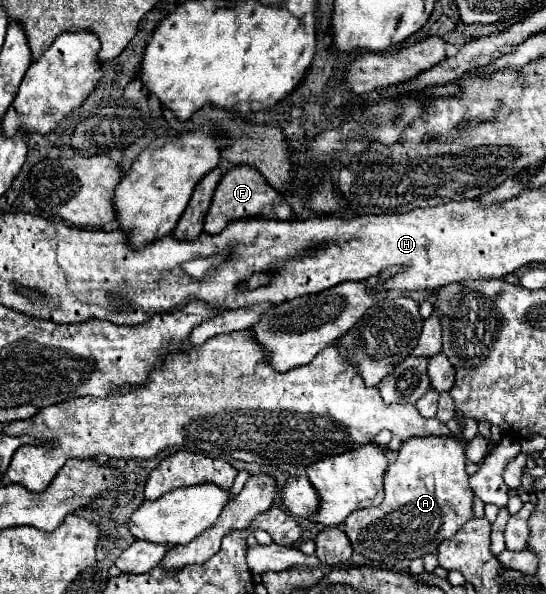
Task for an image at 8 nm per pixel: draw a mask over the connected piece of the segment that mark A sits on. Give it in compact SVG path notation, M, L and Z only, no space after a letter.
M412 437L402 443L396 461L392 461L384 473L384 501L378 507L350 513L342 523L354 553L364 555L372 563L390 565L392 561L412 561L416 557L436 553L440 541L454 537L454 533L474 517L474 493L468 487L464 447L464 441L454 437Z

